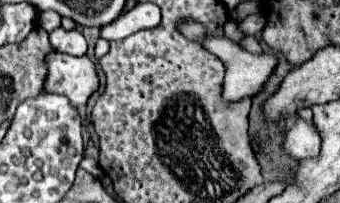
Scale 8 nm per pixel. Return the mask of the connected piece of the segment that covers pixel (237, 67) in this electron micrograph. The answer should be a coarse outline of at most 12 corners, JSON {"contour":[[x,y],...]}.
{"contour":[[196,21],[180,31],[200,39],[226,65],[224,95],[256,95],[276,67],[276,57],[252,55],[228,37],[204,37]]}

